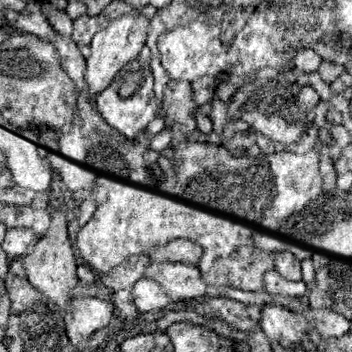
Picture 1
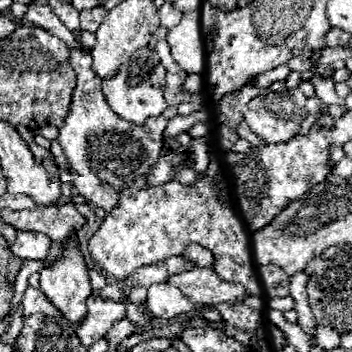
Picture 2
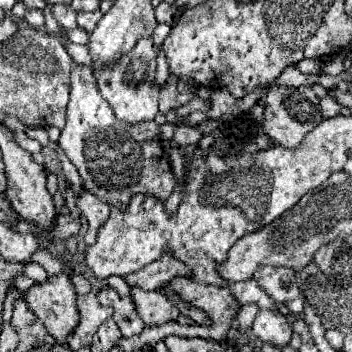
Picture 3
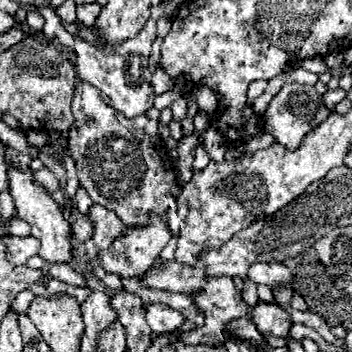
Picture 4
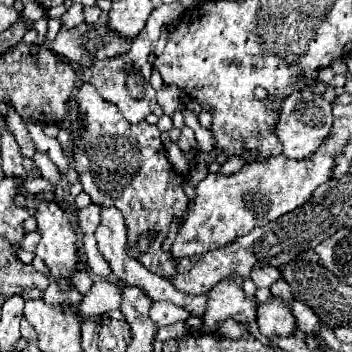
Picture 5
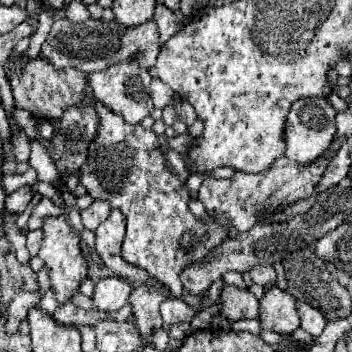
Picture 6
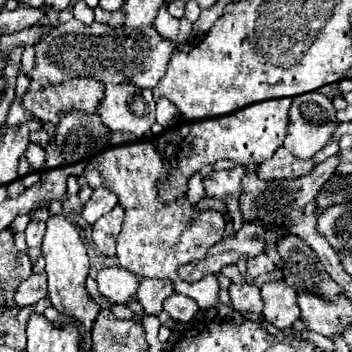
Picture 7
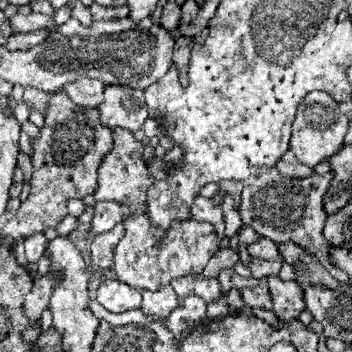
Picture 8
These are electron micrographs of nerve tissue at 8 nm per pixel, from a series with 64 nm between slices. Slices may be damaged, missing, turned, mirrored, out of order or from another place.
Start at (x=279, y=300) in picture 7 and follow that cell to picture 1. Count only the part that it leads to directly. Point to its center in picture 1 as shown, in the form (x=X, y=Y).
(x=282, y=326)

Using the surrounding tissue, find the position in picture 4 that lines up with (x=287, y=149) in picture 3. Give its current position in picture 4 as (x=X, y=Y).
(x=284, y=144)

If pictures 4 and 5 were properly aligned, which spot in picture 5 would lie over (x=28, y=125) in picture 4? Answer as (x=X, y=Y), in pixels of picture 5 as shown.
(x=25, y=120)

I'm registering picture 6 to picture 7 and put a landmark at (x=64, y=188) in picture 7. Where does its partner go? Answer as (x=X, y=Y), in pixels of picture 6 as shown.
(x=66, y=197)

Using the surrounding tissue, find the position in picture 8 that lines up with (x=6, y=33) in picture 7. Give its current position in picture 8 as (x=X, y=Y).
(x=1, y=36)

